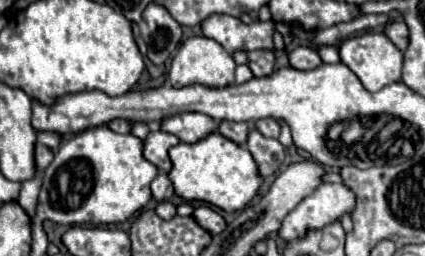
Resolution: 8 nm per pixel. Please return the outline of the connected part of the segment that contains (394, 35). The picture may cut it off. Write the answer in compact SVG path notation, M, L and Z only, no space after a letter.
M391 22L391 24L387 24L385 34L389 36L389 40L391 40L401 52L407 50L407 44L409 44L409 28L407 28L405 22Z

